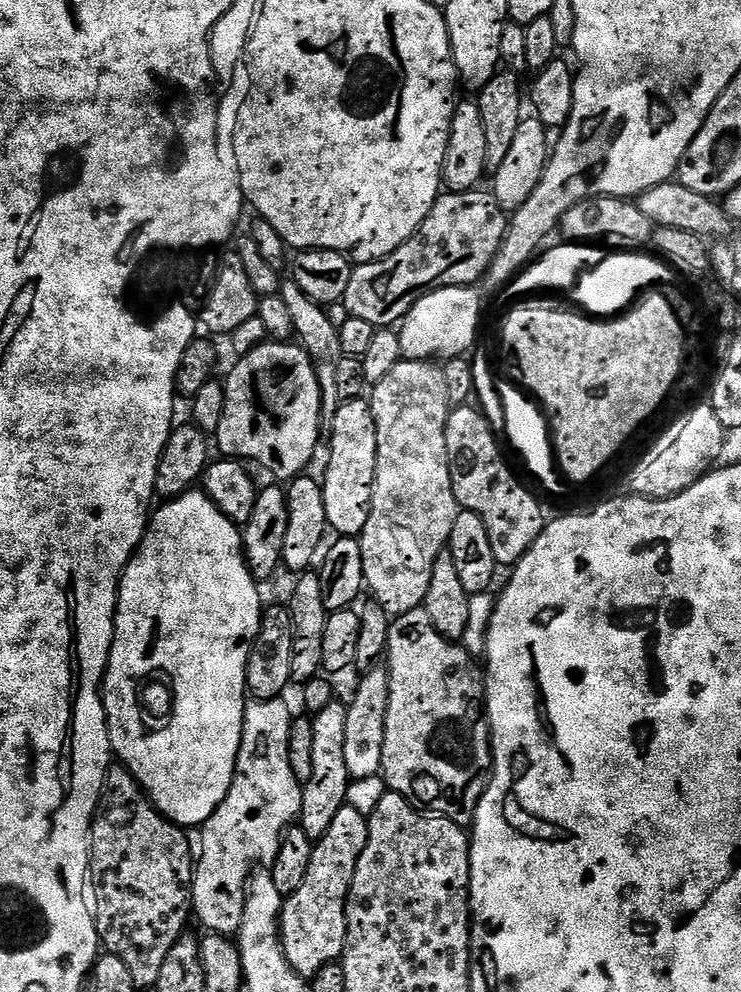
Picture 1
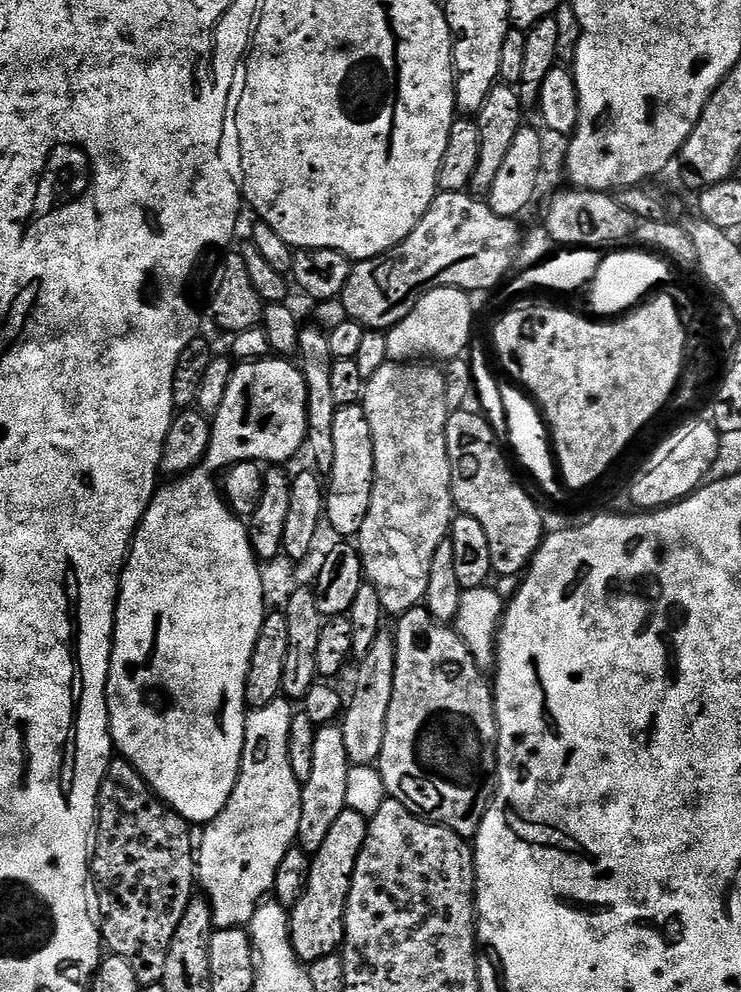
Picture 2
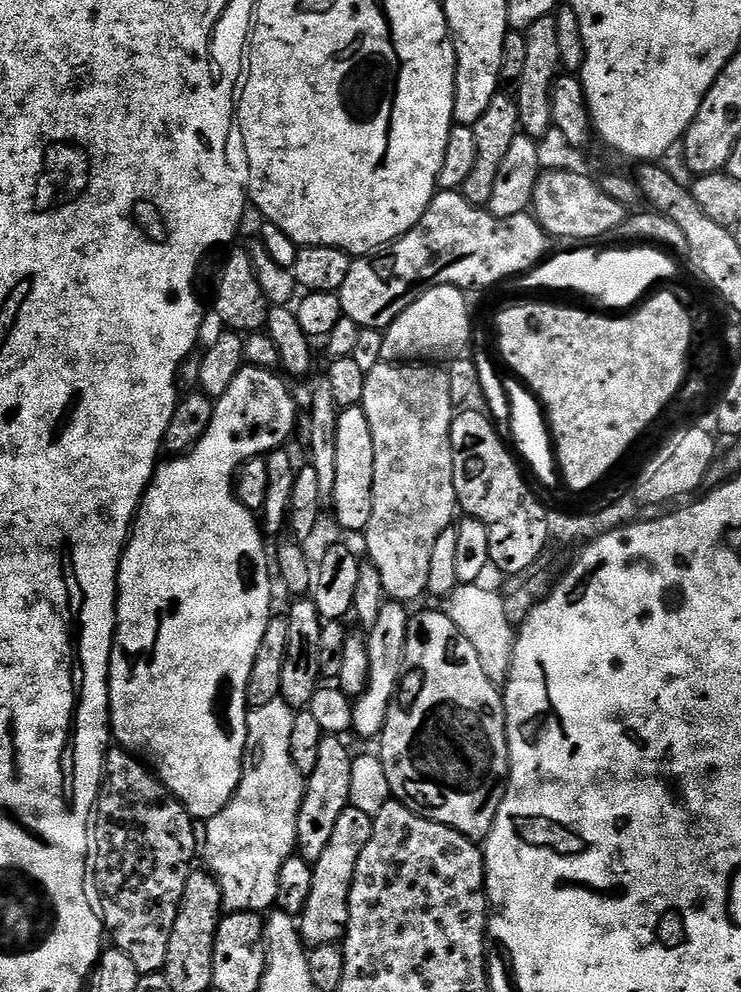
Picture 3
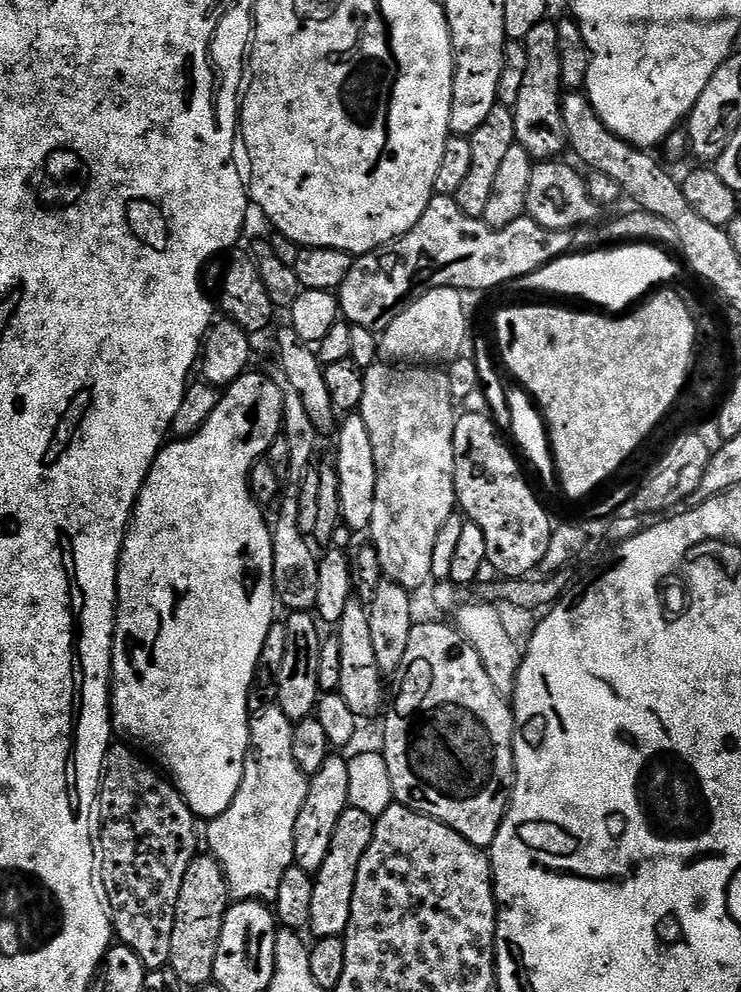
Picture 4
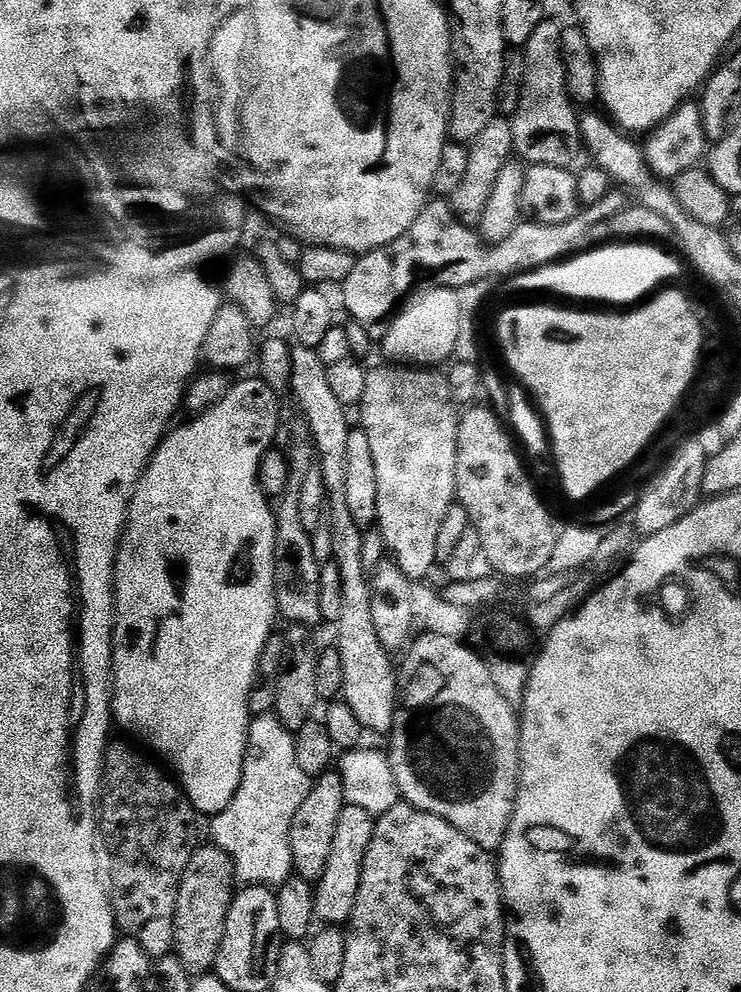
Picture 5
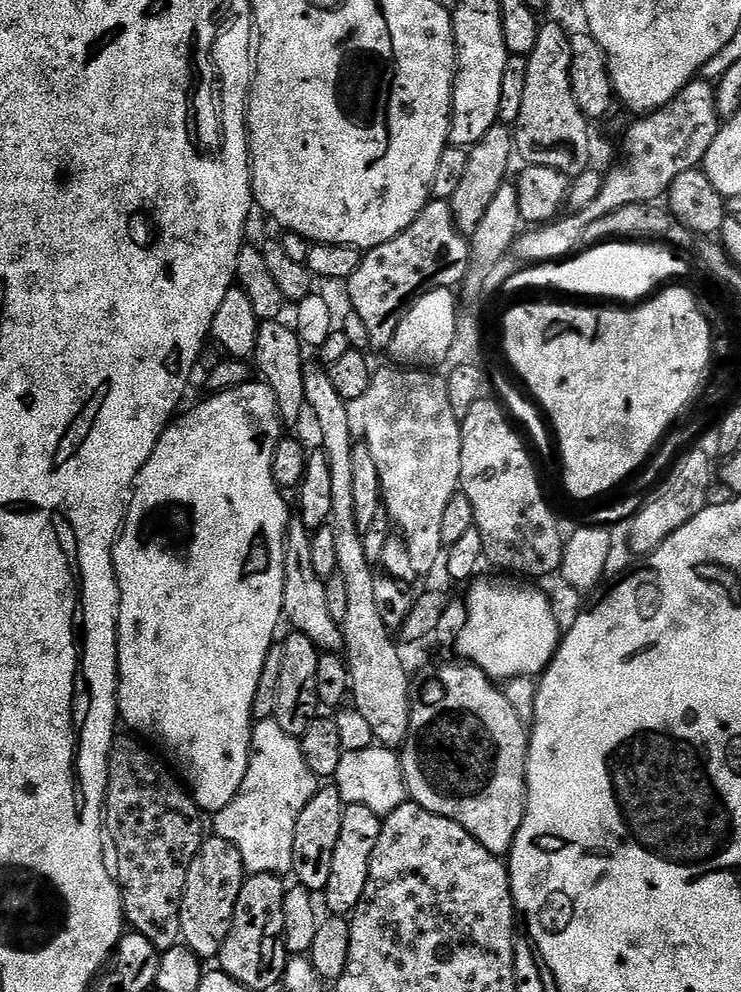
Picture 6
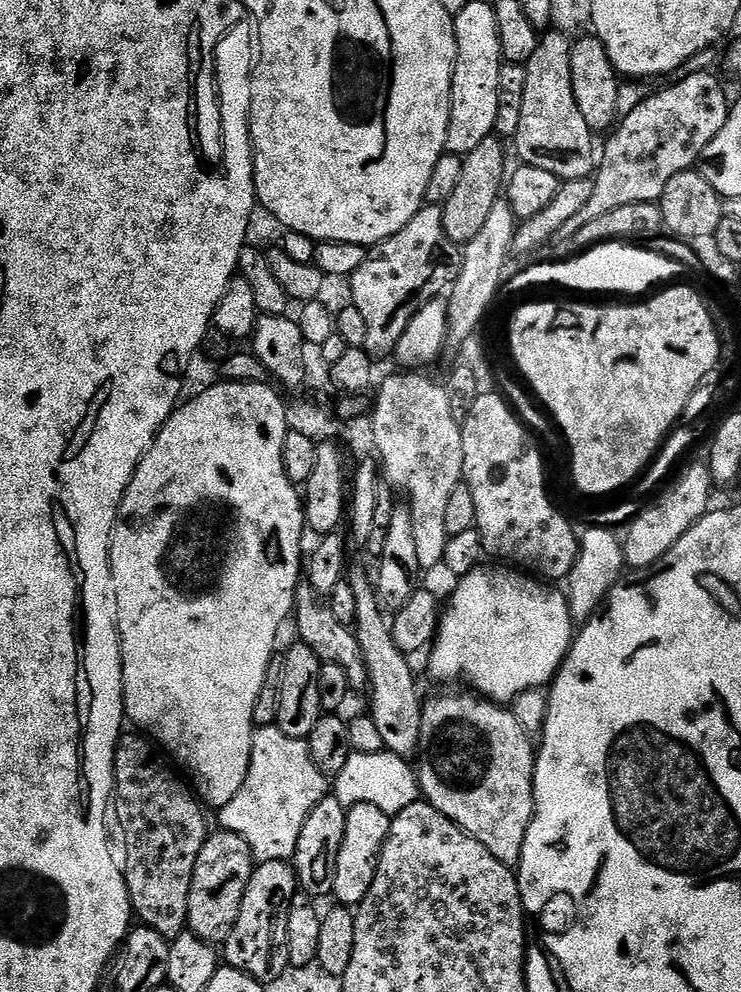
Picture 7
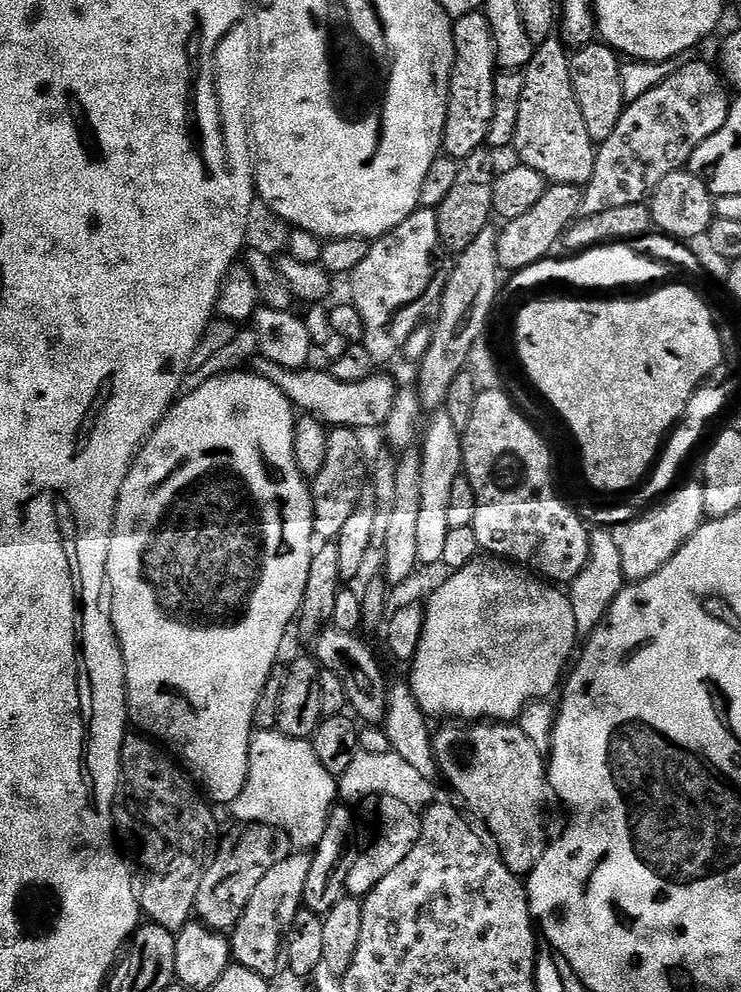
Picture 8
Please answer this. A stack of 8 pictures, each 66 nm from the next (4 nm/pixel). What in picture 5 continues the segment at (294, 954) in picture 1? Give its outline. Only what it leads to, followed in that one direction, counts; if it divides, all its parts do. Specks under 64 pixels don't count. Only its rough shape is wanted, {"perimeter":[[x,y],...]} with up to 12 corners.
{"perimeter":[[345,803],[326,870],[316,920],[347,925],[377,817]]}

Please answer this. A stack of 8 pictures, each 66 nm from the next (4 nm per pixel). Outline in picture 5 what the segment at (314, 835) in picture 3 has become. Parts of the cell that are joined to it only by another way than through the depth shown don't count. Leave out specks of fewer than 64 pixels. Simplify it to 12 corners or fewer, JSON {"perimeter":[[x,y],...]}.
{"perimeter":[[343,778],[312,780],[290,826],[292,870],[315,885],[326,870]]}

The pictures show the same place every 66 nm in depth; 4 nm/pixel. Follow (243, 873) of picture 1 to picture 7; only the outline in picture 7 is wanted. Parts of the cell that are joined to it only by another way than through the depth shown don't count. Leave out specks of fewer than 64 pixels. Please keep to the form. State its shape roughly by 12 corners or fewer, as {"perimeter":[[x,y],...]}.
{"perimeter":[[252,733],[219,827],[253,861],[288,862],[330,780],[307,740]]}

